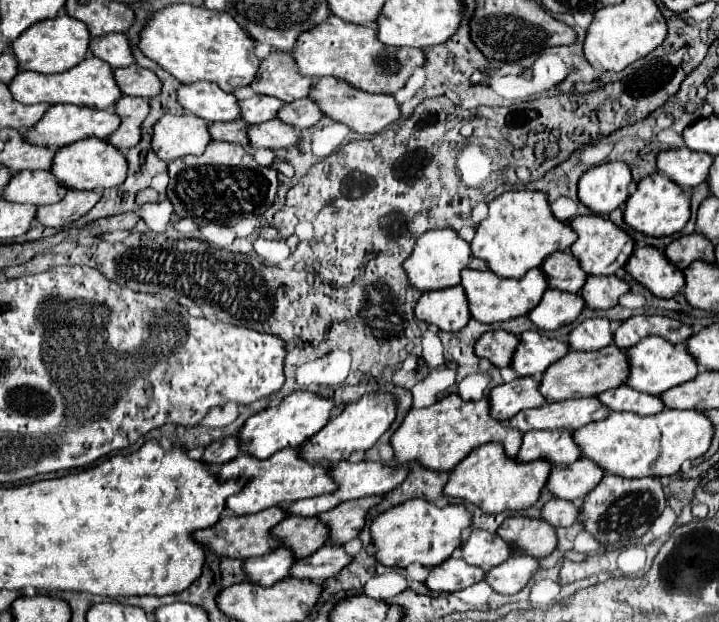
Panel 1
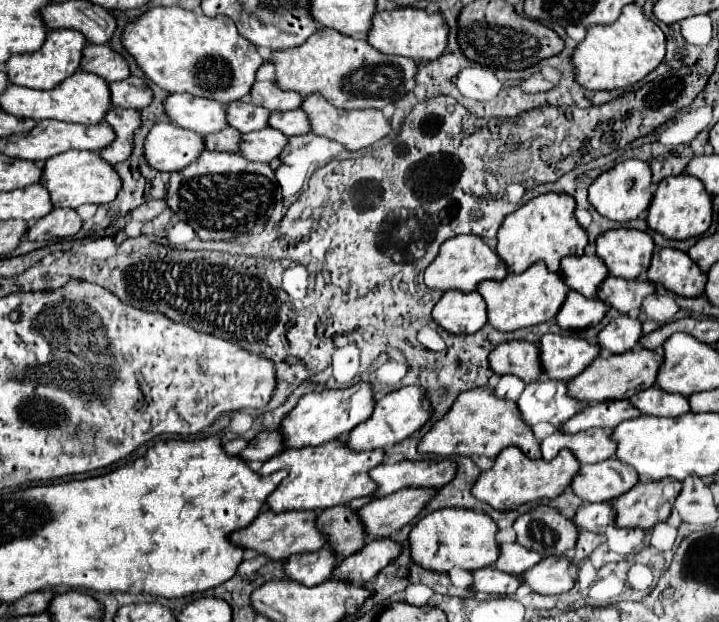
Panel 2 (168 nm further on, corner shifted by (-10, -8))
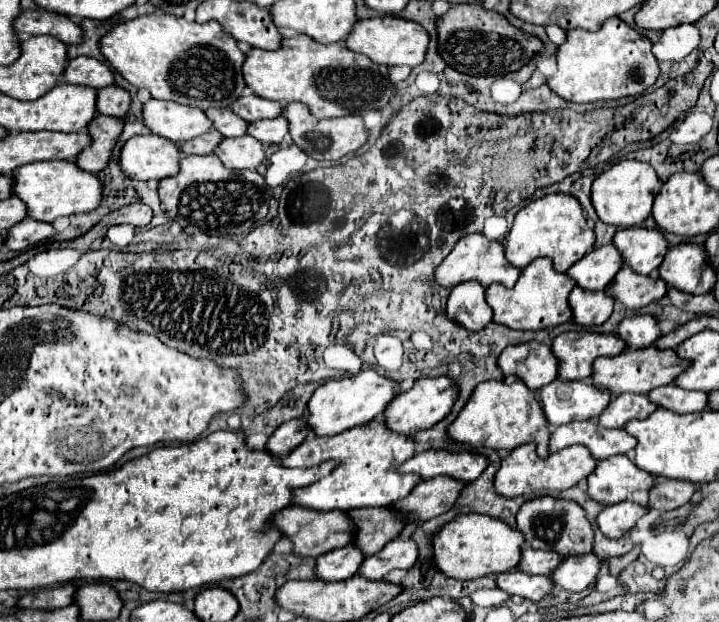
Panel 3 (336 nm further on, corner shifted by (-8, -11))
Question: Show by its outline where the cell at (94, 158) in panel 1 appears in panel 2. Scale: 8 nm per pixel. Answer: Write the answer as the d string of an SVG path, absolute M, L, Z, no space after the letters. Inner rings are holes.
M69 150L59 156L51 156L51 160L45 160L43 164L43 182L41 182L55 208L77 208L81 204L107 204L115 200L121 180L119 174L113 170L111 164L107 164L97 152L89 150Z

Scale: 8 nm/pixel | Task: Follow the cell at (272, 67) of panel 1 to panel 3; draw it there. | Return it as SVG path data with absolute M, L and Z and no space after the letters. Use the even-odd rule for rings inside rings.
M249 93L249 95L243 95L239 97L233 105L233 111L247 119L247 121L257 121L257 119L271 119L271 117L279 117L283 113L283 105L277 103L277 101L269 101L269 99L263 99L255 93Z

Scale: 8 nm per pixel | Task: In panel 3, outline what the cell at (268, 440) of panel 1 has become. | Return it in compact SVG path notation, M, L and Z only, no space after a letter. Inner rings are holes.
M363 369L359 375L343 377L343 379L331 379L317 387L311 401L307 403L307 425L311 429L311 435L315 437L329 437L337 435L341 431L347 431L357 425L371 423L379 413L385 411L387 403L397 395L397 383L381 377L373 369Z

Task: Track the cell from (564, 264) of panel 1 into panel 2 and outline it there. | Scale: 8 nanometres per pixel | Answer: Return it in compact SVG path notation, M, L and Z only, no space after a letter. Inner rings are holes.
M595 254L563 258L559 274L571 290L581 292L587 298L593 298L599 284L609 276L607 264L603 264L603 260L599 260L599 256Z

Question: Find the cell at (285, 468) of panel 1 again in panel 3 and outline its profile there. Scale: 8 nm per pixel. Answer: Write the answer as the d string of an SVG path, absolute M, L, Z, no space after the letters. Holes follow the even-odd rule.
M381 421L353 427L333 437L315 439L307 437L287 457L281 457L283 467L317 467L325 461L337 461L329 477L293 491L293 503L315 511L349 511L359 507L389 507L409 495L411 487L419 481L417 475L401 475L397 467L413 455L413 439L383 427Z

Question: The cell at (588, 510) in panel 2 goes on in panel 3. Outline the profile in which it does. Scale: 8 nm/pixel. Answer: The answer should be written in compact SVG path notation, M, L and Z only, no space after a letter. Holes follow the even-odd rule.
M621 501L615 505L607 505L599 515L597 515L597 527L601 533L609 539L619 539L623 537L641 515L647 513L647 507L635 505L631 501Z

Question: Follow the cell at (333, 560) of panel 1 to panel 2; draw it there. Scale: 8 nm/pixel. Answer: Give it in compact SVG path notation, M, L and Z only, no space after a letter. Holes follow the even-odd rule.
M375 538L365 544L355 556L343 558L339 568L333 570L335 580L365 584L375 578L387 564L391 564L401 554L401 546L393 538Z

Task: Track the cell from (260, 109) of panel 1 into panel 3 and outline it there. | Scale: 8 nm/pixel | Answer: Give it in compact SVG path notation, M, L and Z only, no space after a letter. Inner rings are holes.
M229 107L227 109L213 109L213 111L205 111L209 115L209 119L213 119L215 129L223 135L223 137L241 137L247 133L249 121L241 119L239 115L235 115Z

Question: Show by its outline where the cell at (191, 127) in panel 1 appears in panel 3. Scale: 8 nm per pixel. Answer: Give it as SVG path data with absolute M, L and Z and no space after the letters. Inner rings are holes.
M147 133L129 139L121 149L119 159L123 171L133 179L165 179L179 173L181 149L161 135Z

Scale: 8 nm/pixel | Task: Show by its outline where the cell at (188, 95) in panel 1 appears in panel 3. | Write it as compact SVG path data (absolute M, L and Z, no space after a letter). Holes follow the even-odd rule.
M149 99L143 105L143 119L151 133L163 135L175 143L195 139L213 129L213 121L205 111L175 101Z

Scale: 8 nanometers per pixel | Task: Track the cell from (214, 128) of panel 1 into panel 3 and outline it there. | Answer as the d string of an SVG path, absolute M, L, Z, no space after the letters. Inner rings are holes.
M209 131L209 133L205 133L205 135L197 137L197 139L181 143L181 151L185 155L191 155L191 153L193 155L209 155L219 147L221 141L223 141L223 135L219 131Z

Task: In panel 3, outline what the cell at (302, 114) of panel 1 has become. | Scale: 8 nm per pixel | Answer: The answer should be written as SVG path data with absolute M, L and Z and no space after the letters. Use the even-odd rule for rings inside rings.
M283 115L273 117L273 119L259 119L249 125L247 133L265 145L275 145L287 137L289 123L287 123L287 119L283 119Z

